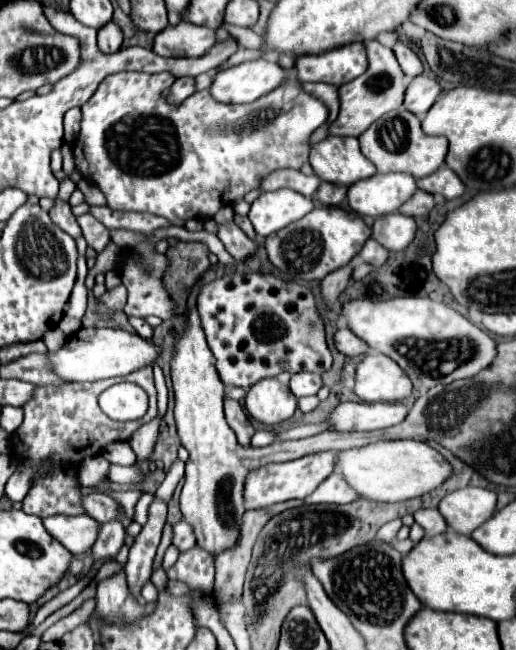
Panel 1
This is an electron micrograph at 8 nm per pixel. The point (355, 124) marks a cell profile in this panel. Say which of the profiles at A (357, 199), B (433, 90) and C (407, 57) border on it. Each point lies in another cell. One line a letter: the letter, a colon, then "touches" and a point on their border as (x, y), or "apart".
A: apart
B: touches (405, 92)
C: touches (398, 63)

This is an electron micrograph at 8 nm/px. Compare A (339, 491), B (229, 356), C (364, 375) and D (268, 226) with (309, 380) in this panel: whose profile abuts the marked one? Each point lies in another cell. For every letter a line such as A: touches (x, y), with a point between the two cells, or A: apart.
A: apart
B: touches (305, 371)
C: apart
D: apart

